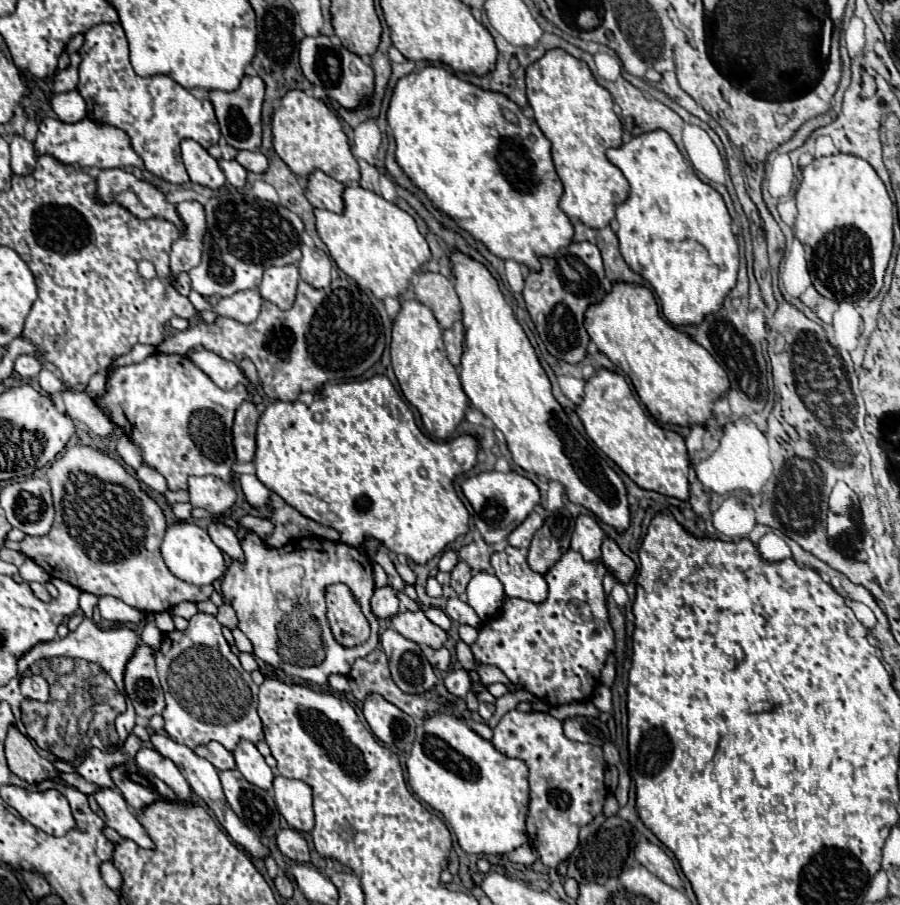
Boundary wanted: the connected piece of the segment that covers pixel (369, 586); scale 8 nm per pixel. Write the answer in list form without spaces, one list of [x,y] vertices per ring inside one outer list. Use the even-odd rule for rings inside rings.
[[[249,531],[241,541],[245,559],[243,563],[231,561],[227,573],[221,579],[221,593],[227,603],[233,605],[239,629],[247,635],[247,639],[253,643],[253,653],[261,661],[273,665],[275,669],[283,669],[291,677],[299,677],[305,681],[311,681],[315,685],[327,685],[327,677],[331,673],[347,675],[353,661],[357,657],[365,657],[379,645],[379,619],[371,615],[371,595],[375,591],[373,583],[373,565],[371,559],[341,541],[329,541],[319,537],[305,537],[299,541],[289,541],[285,547],[267,547],[261,537],[253,531]],[[287,565],[301,565],[303,567],[303,593],[295,599],[283,599],[277,601],[273,591],[269,589],[269,573],[279,571]],[[331,583],[345,583],[351,587],[353,595],[365,609],[365,617],[371,623],[371,639],[365,645],[359,647],[343,647],[339,645],[329,629],[327,617],[325,617],[325,587]],[[305,621],[315,621],[315,629],[321,633],[321,651],[319,651],[319,639],[315,631],[299,629]]]

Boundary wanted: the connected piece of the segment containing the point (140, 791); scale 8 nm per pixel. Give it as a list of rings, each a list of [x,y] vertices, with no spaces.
[[[127,761],[119,767],[113,767],[111,779],[121,791],[131,811],[139,811],[143,805],[153,803],[161,797],[175,799],[171,789],[163,787],[163,783],[155,779],[155,775],[147,775],[147,771],[143,771],[135,761]]]

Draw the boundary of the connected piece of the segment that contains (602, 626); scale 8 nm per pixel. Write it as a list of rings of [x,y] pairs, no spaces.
[[[567,551],[551,571],[547,571],[545,581],[549,585],[549,595],[543,603],[531,603],[523,599],[507,597],[503,603],[501,617],[487,621],[479,629],[477,641],[471,645],[475,661],[479,665],[499,667],[507,679],[521,689],[527,689],[537,699],[549,705],[569,705],[587,701],[593,695],[595,687],[601,683],[601,669],[605,667],[609,653],[613,653],[613,629],[607,615],[607,595],[603,591],[603,577],[607,567],[601,559],[587,563],[577,551]]]

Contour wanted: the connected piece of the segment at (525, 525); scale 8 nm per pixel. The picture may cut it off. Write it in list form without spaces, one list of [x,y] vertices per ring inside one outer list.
[[[533,511],[511,535],[509,535],[509,543],[513,545],[513,547],[517,547],[517,549],[527,549],[529,547],[529,543],[531,543],[531,539],[533,539],[533,535],[535,535],[535,531],[543,525],[543,517],[537,513],[537,511]]]

